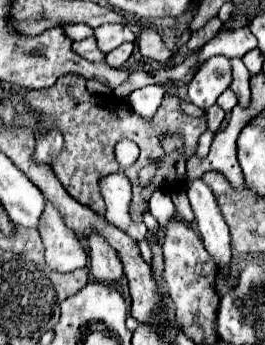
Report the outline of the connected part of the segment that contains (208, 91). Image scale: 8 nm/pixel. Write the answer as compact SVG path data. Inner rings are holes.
M224 55L210 57L204 61L188 85L188 97L194 105L208 109L232 83L232 65Z

